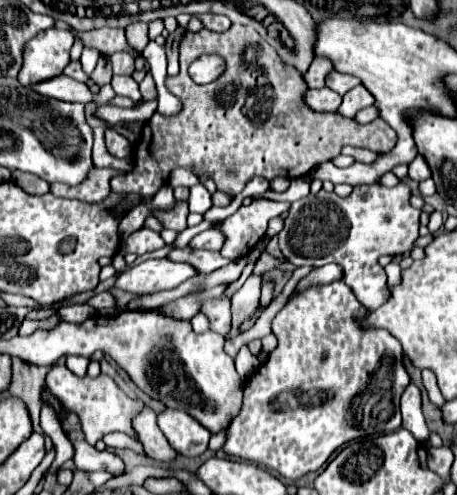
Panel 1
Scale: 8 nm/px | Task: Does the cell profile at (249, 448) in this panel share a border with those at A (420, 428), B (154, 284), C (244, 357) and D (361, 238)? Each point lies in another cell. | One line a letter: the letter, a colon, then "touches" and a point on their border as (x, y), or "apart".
A: touches (400, 404)
B: apart
C: touches (253, 373)
D: touches (355, 295)

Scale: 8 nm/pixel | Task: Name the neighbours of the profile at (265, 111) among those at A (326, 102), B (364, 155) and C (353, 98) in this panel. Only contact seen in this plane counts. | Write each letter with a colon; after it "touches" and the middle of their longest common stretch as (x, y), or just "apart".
A: touches (311, 109)
B: touches (359, 147)
C: touches (344, 116)

